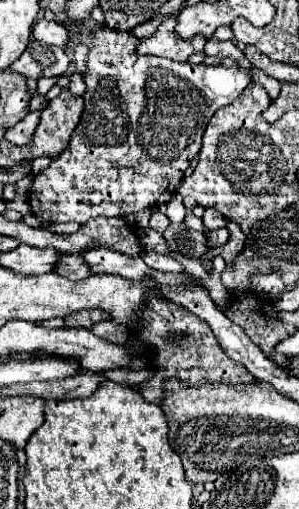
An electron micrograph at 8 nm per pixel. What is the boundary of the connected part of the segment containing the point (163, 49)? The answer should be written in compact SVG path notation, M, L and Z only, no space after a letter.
M167 18L161 22L161 26L155 30L153 36L143 38L139 42L137 52L185 62L191 54L201 52L205 48L205 44L207 44L205 36L193 36L191 40L179 38L175 34L175 18Z

